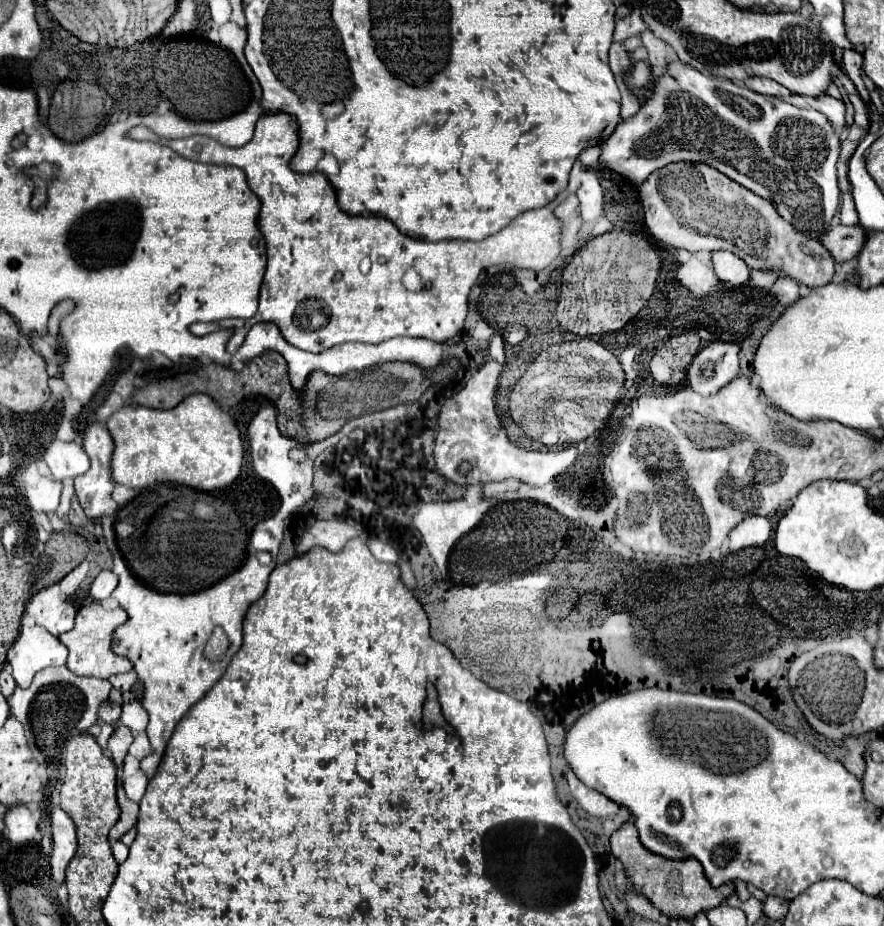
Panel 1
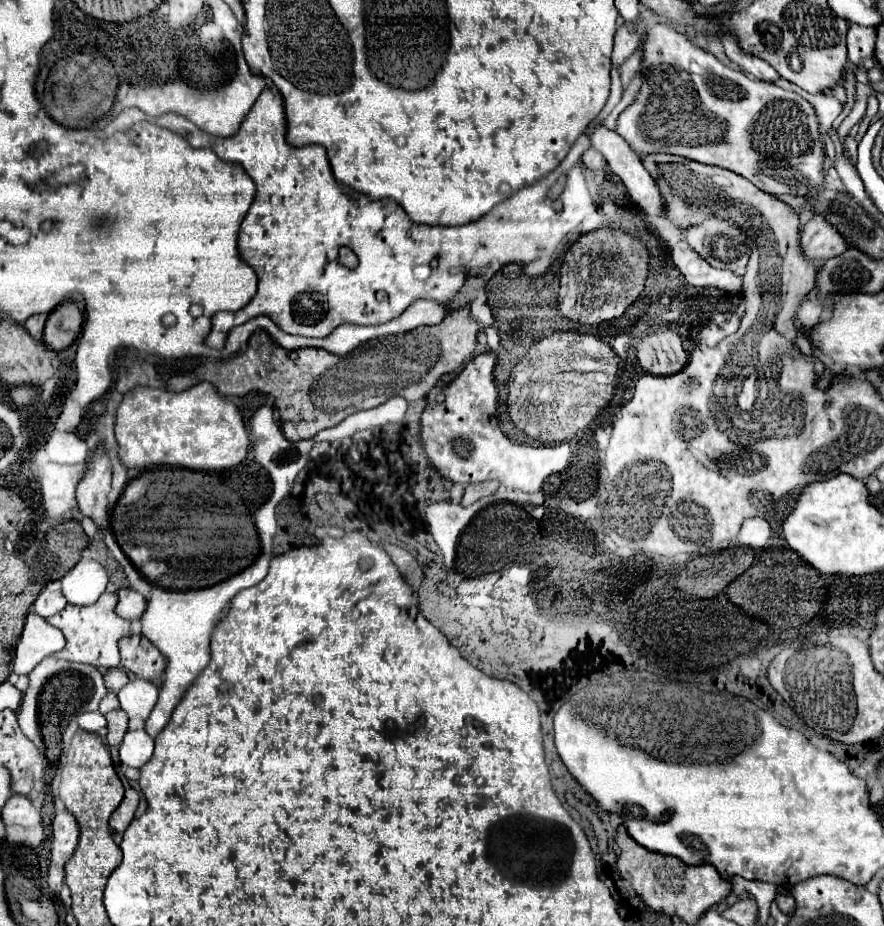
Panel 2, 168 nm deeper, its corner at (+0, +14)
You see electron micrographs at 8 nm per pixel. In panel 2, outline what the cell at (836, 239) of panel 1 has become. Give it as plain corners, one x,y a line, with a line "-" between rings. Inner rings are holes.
813,216
803,224
801,248
811,258
811,262
819,266
829,258
845,252
849,244
843,240
843,236
839,236
839,230
833,224
823,220
823,216

